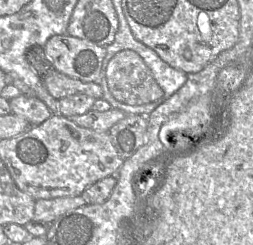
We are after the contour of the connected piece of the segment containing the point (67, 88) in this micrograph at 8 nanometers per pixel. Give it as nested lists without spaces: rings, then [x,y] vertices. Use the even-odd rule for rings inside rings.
[[[57,70],[43,78],[42,81],[48,92],[57,100],[80,93],[96,99],[103,97],[103,90],[98,82],[83,82]]]

